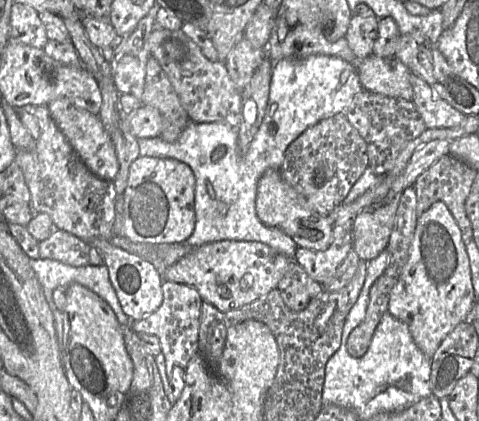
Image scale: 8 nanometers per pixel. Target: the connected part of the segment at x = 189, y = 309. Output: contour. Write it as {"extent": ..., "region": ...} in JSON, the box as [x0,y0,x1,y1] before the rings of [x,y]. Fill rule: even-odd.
{"extent":[129,280,203,381],"region":[[[168,280],[163,281],[162,291],[163,301],[160,307],[144,318],[132,321],[129,327],[135,333],[146,333],[158,337],[169,381],[173,367],[179,366],[185,369],[190,359],[199,353],[198,339],[203,299],[194,287]]]}

